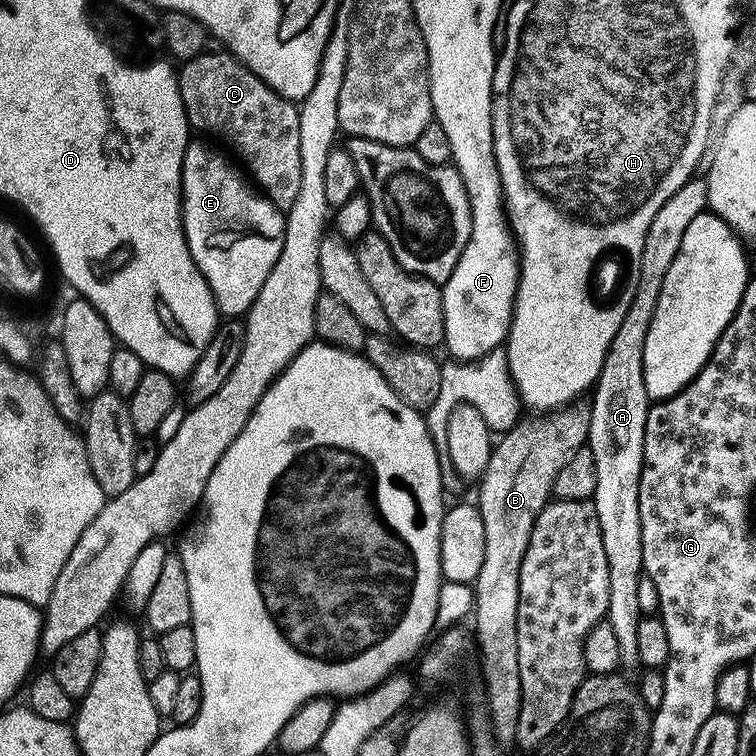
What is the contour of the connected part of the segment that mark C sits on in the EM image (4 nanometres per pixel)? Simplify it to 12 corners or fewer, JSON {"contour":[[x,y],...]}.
{"contour":[[235,56],[179,65],[188,123],[229,144],[287,210],[299,107]]}

